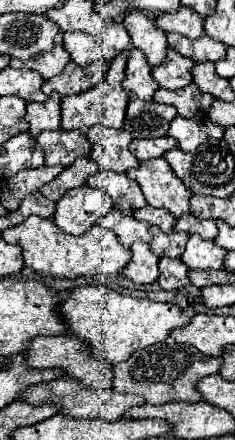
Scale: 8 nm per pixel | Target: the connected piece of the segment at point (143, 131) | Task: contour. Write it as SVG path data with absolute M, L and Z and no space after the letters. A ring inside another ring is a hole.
M130 94L124 130L132 138L158 138L168 134L170 120L176 116L176 108L158 104L154 100L144 102L136 94Z

